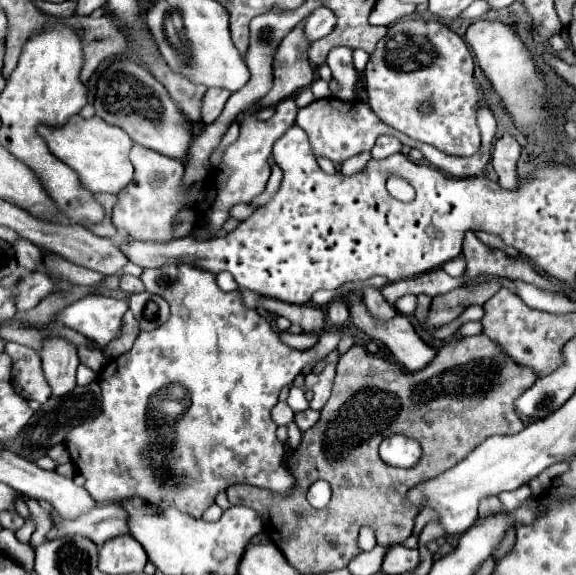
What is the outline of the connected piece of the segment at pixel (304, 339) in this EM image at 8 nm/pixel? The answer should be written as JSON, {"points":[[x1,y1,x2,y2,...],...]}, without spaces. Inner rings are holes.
{"points":[[279,332,279,340,281,342,287,342,291,348,311,348,311,344,315,344,319,340,319,334,299,334,299,336,293,336,293,334,285,334,285,332]]}

